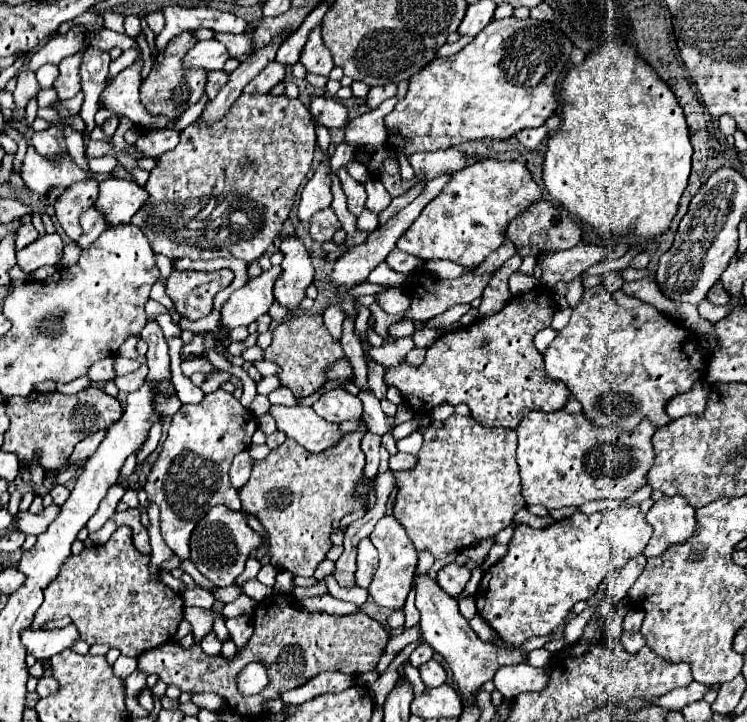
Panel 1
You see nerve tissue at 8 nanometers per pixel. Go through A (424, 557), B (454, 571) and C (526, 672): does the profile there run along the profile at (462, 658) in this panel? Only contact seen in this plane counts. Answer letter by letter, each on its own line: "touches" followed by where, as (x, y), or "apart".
A: touches (421, 574)
B: touches (444, 591)
C: touches (506, 665)

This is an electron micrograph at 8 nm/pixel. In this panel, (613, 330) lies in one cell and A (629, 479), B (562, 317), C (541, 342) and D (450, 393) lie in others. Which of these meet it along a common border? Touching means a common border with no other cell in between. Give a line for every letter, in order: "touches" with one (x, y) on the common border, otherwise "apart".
A: touches (618, 427)
B: touches (567, 322)
C: touches (550, 342)
D: touches (552, 377)

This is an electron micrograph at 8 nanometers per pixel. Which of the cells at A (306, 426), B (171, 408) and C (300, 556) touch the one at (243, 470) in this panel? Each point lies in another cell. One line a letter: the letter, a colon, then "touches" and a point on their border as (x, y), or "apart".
A: apart
B: apart
C: touches (248, 477)

